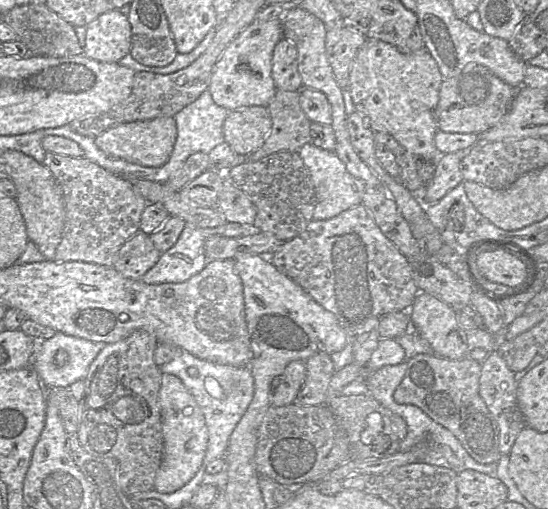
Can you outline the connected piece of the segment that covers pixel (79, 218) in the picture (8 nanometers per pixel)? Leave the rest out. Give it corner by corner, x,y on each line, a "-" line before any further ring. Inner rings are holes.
46,152
43,164
57,180
65,206
62,239
53,261
82,261
114,267
120,248
140,231
141,215
148,202
131,180
112,174
84,157

